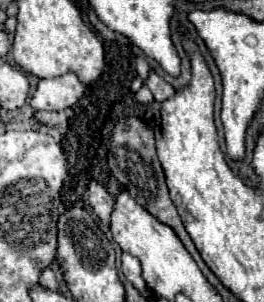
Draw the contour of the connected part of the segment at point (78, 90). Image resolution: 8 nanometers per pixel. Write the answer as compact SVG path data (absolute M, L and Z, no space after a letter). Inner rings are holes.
M68 72L58 78L40 80L30 100L30 106L34 110L60 112L68 106L74 106L82 96L84 96L84 84L76 78L76 74Z

